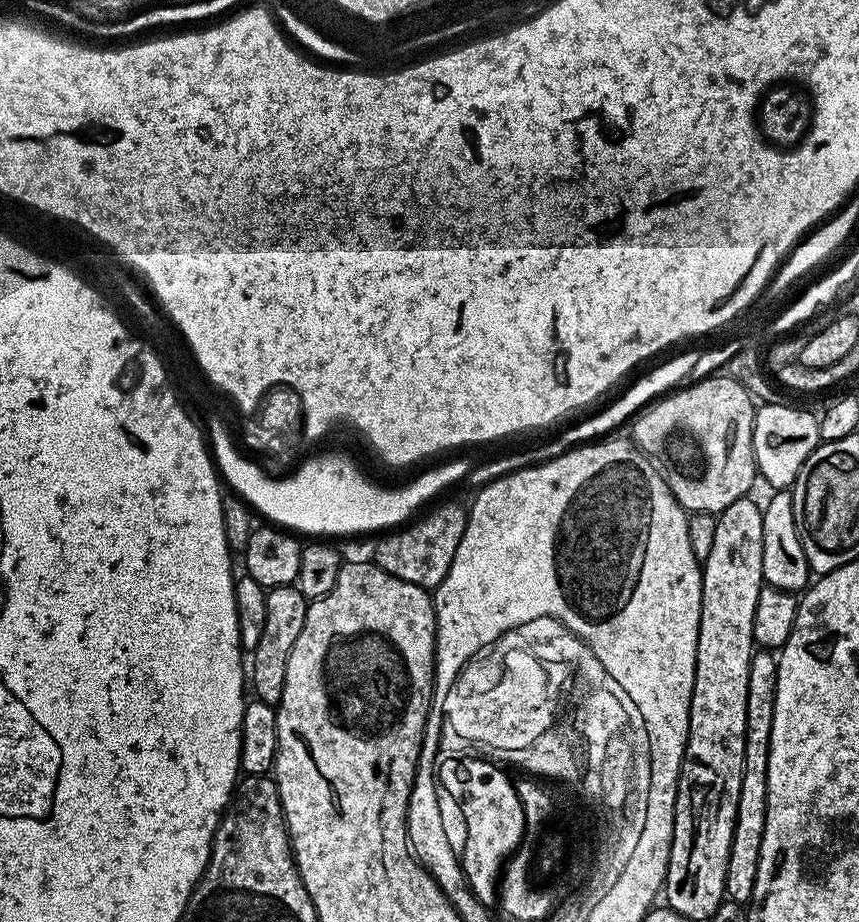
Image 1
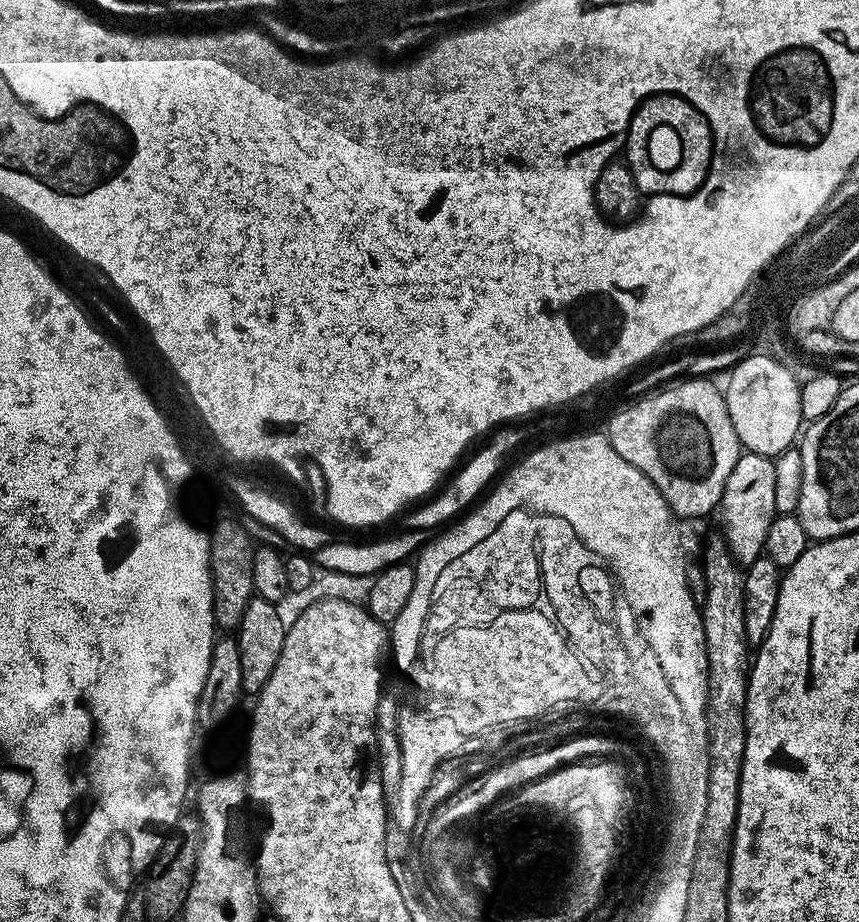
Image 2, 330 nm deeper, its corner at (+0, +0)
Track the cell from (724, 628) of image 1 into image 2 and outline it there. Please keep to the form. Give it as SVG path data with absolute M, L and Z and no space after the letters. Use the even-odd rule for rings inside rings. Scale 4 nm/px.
M745 451L734 462L730 478L726 478L724 493L720 499L719 515L724 515L722 538L728 543L728 549L737 564L747 566L764 555L766 534L770 531L770 522L778 515L774 506L774 466L773 457L757 452Z

